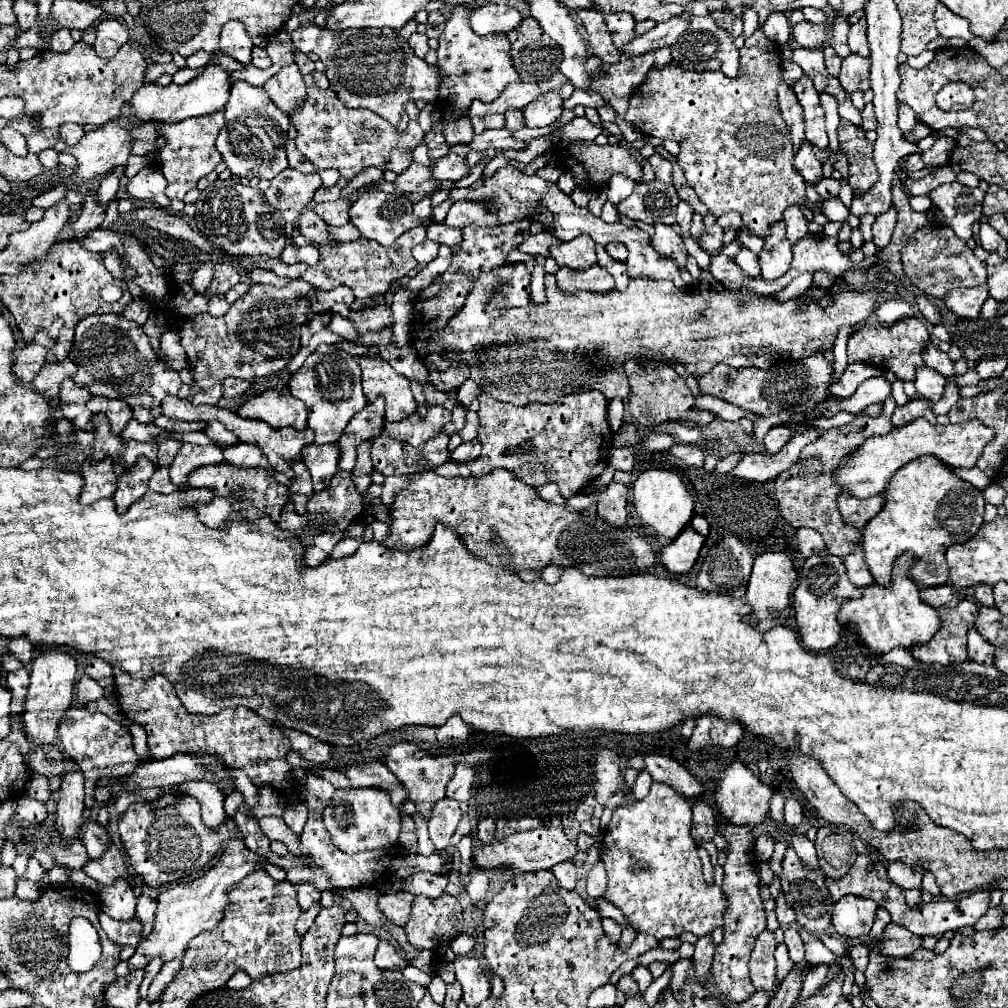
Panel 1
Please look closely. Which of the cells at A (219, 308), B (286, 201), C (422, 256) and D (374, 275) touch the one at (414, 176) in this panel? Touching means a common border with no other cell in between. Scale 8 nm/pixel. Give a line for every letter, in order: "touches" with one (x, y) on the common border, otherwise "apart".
A: apart
B: apart
C: apart
D: apart

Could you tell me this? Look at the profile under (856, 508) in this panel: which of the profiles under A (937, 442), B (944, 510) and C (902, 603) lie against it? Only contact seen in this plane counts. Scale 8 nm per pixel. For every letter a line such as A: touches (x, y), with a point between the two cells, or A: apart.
A: touches (858, 497)
B: touches (876, 513)
C: apart

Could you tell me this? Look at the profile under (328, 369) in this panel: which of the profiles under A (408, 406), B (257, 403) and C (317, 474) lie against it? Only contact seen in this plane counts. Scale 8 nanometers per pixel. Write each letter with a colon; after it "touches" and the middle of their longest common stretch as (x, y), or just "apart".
A: touches (361, 382)
B: touches (301, 401)
C: touches (324, 444)

